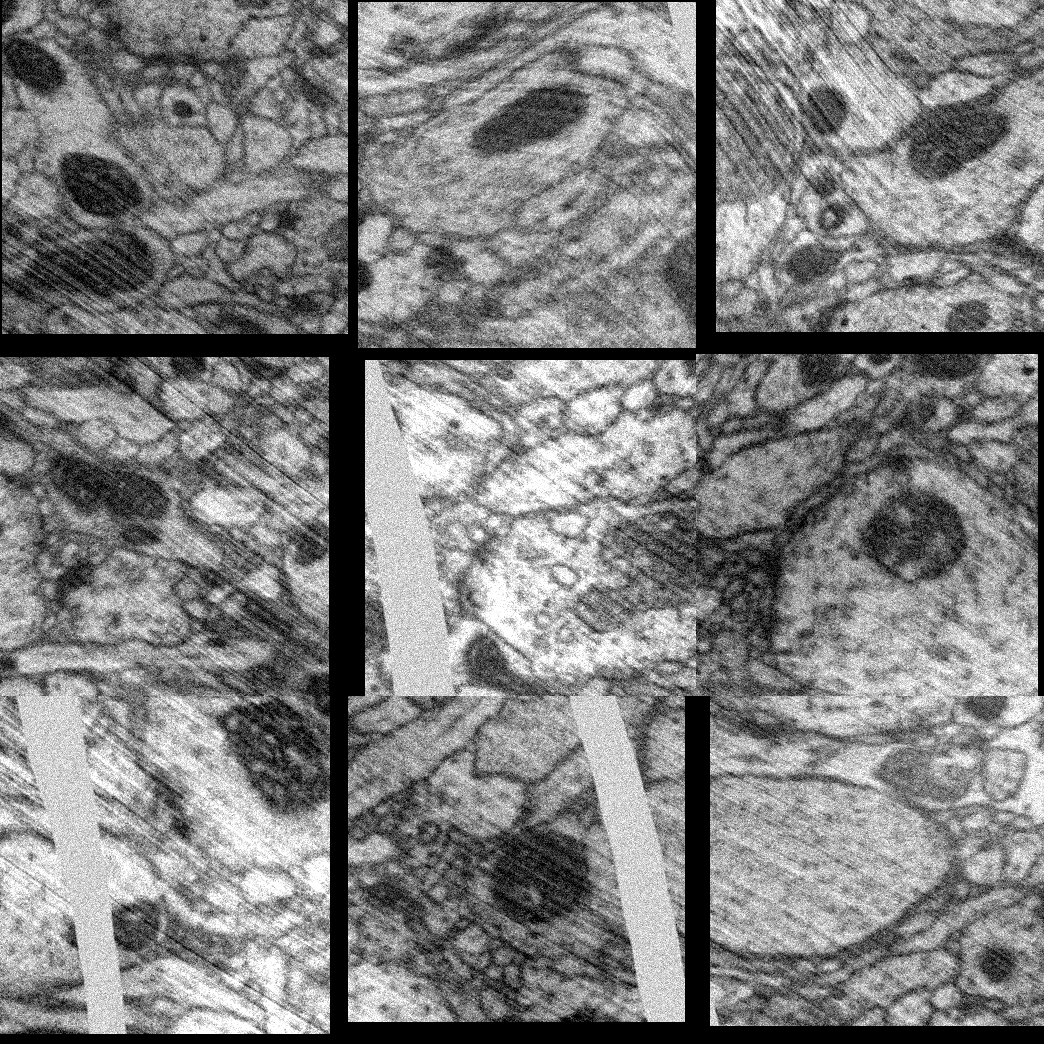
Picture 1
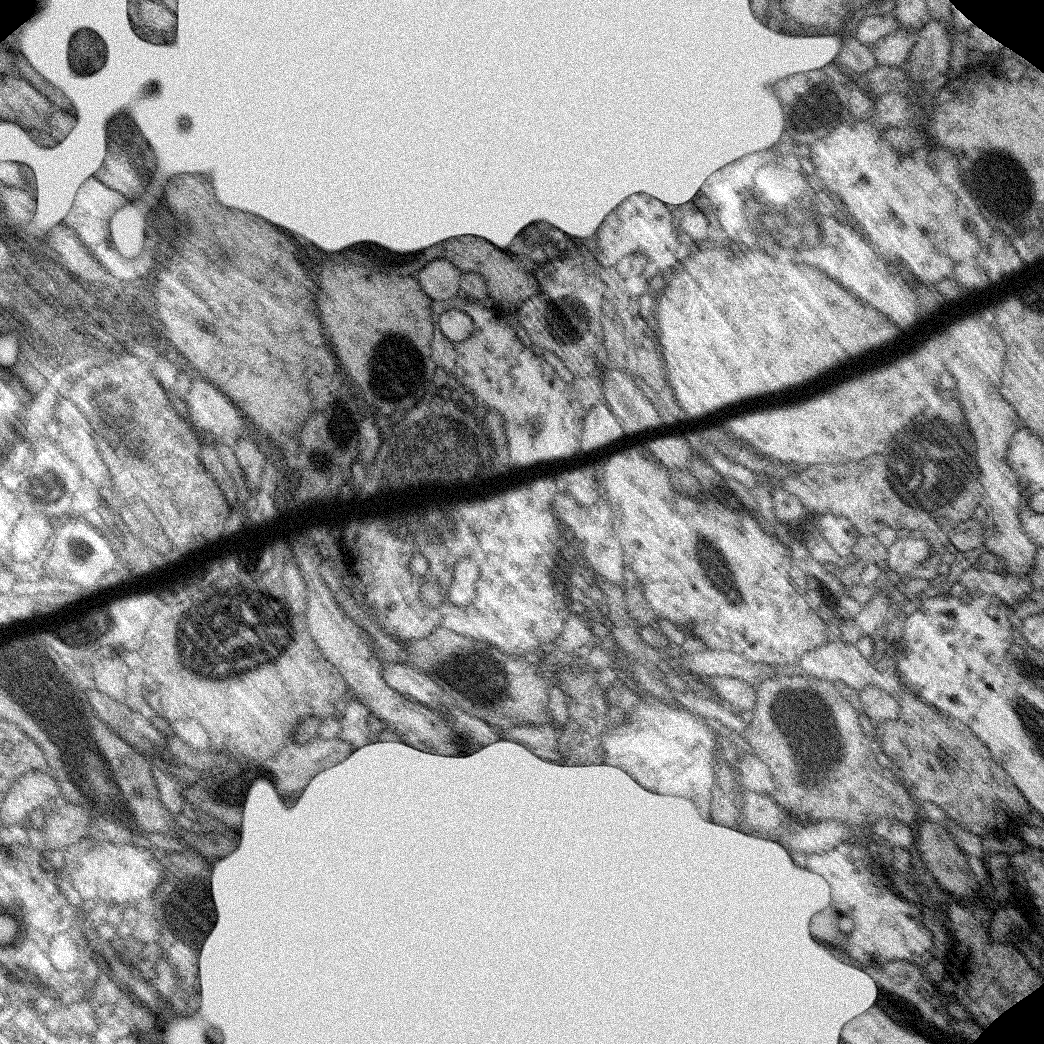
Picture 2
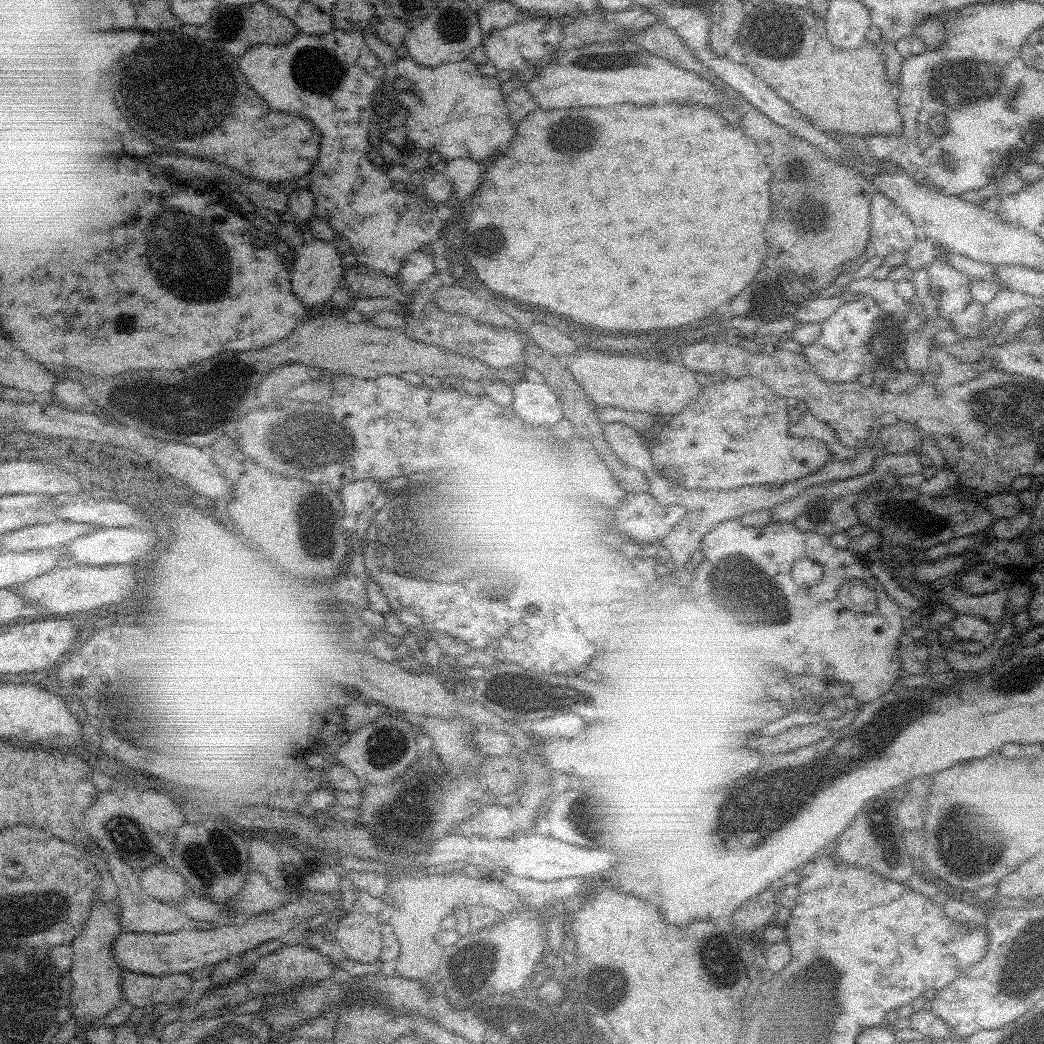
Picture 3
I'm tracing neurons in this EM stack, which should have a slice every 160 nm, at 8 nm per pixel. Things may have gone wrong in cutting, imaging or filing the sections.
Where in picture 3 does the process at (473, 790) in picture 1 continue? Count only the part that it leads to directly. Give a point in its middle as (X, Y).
(987, 136)

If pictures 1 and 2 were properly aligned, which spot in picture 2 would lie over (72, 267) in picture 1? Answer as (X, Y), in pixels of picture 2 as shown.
(52, 695)

